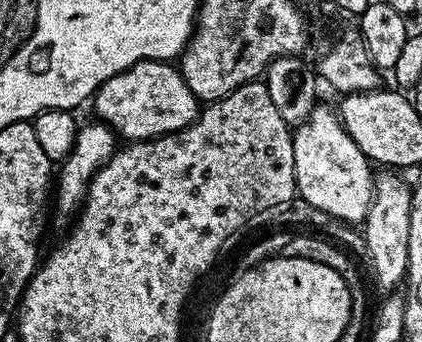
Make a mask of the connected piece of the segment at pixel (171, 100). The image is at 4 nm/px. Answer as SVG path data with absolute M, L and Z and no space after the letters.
M137 62L128 69L121 70L99 86L92 105L98 113L95 114L97 121L105 122L119 139L126 138L122 140L130 142L147 142L150 138L162 138L165 134L183 130L186 126L191 126L200 113L199 100L182 78L181 69L170 62Z

